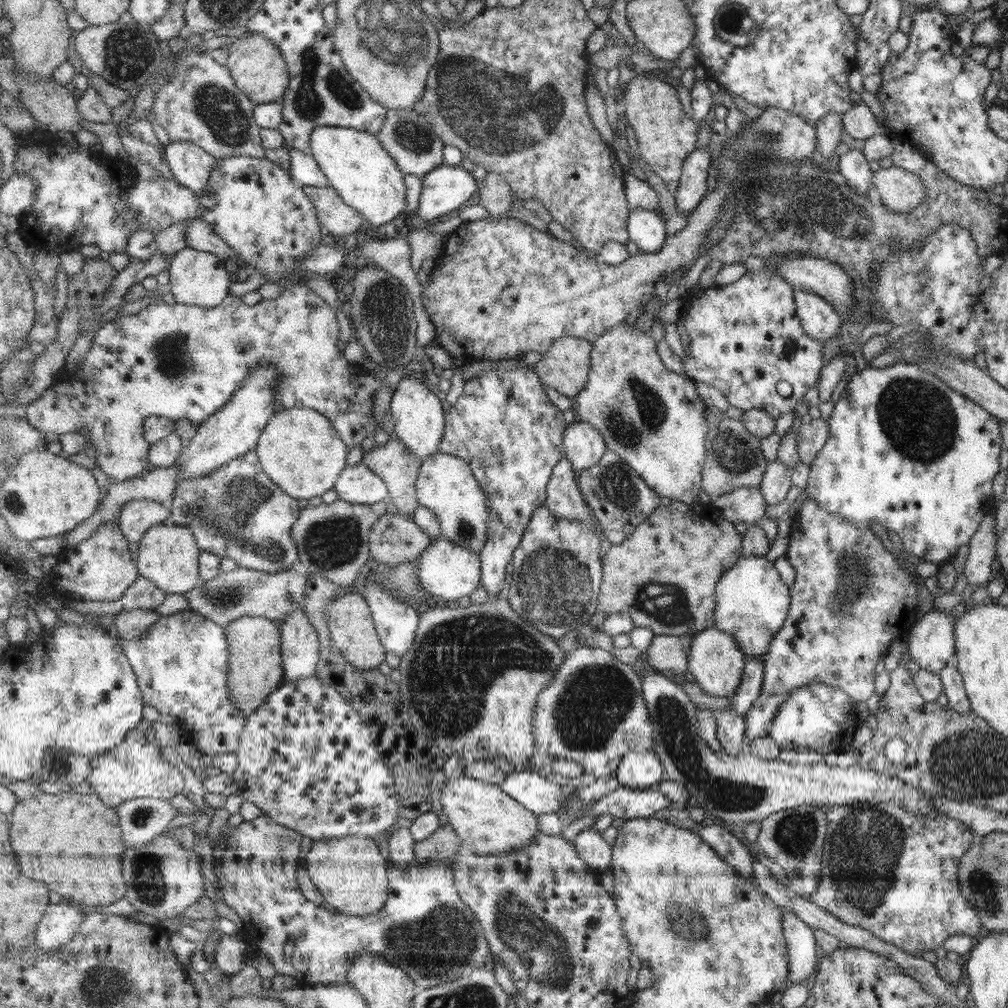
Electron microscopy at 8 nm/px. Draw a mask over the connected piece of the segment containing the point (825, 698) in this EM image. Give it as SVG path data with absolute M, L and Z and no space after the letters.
M822 682L800 686L779 704L765 737L780 749L815 750L821 755L849 748L847 740L851 740L851 733L862 722L857 718L854 707L854 702L836 686Z

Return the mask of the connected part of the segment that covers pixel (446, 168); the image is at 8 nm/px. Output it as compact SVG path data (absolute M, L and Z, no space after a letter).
M444 164L435 167L422 179L422 195L416 214L430 222L453 212L454 208L461 208L475 192L478 192L475 176L460 166Z

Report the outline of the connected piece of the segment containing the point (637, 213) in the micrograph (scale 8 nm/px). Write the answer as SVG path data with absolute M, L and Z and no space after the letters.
M636 208L630 211L630 240L643 253L657 253L666 244L665 220L659 210Z

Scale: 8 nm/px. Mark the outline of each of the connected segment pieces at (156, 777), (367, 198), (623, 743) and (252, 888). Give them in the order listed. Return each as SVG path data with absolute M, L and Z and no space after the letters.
M139 730L130 731L124 742L107 753L107 755L91 760L92 771L88 779L91 786L101 801L108 807L116 808L129 800L137 798L161 798L172 800L181 795L185 788L185 778L177 767L163 756L160 744L149 742L147 732Z
M317 127L311 137L312 155L328 176L330 186L372 225L383 226L407 210L407 185L398 162L374 133L343 127Z
M578 648L574 651L567 652L566 659L556 672L555 680L542 690L539 695L536 707L535 707L535 736L537 736L537 752L551 755L553 761L559 761L565 759L567 761L575 761L584 769L584 773L592 775L596 780L605 780L611 777L615 777L617 768L621 764L621 760L631 752L649 751L655 750L655 726L651 721L651 713L644 699L642 689L642 677L641 672L635 673L635 670L629 666L629 664L623 664L611 651L604 648Z
M263 814L258 819L232 827L222 828L217 842L211 842L216 861L215 872L220 891L218 900L229 905L242 919L247 931L249 947L269 958L276 972L291 977L301 987L315 985L348 984L352 964L364 953L376 954L393 965L402 967L423 989L447 984L465 976L473 969L486 967L493 954L486 932L478 916L462 899L454 877L453 860L413 860L407 870L389 862L390 895L386 906L367 916L329 912L311 902L299 886L298 868L301 866L302 832L279 824L275 817Z

